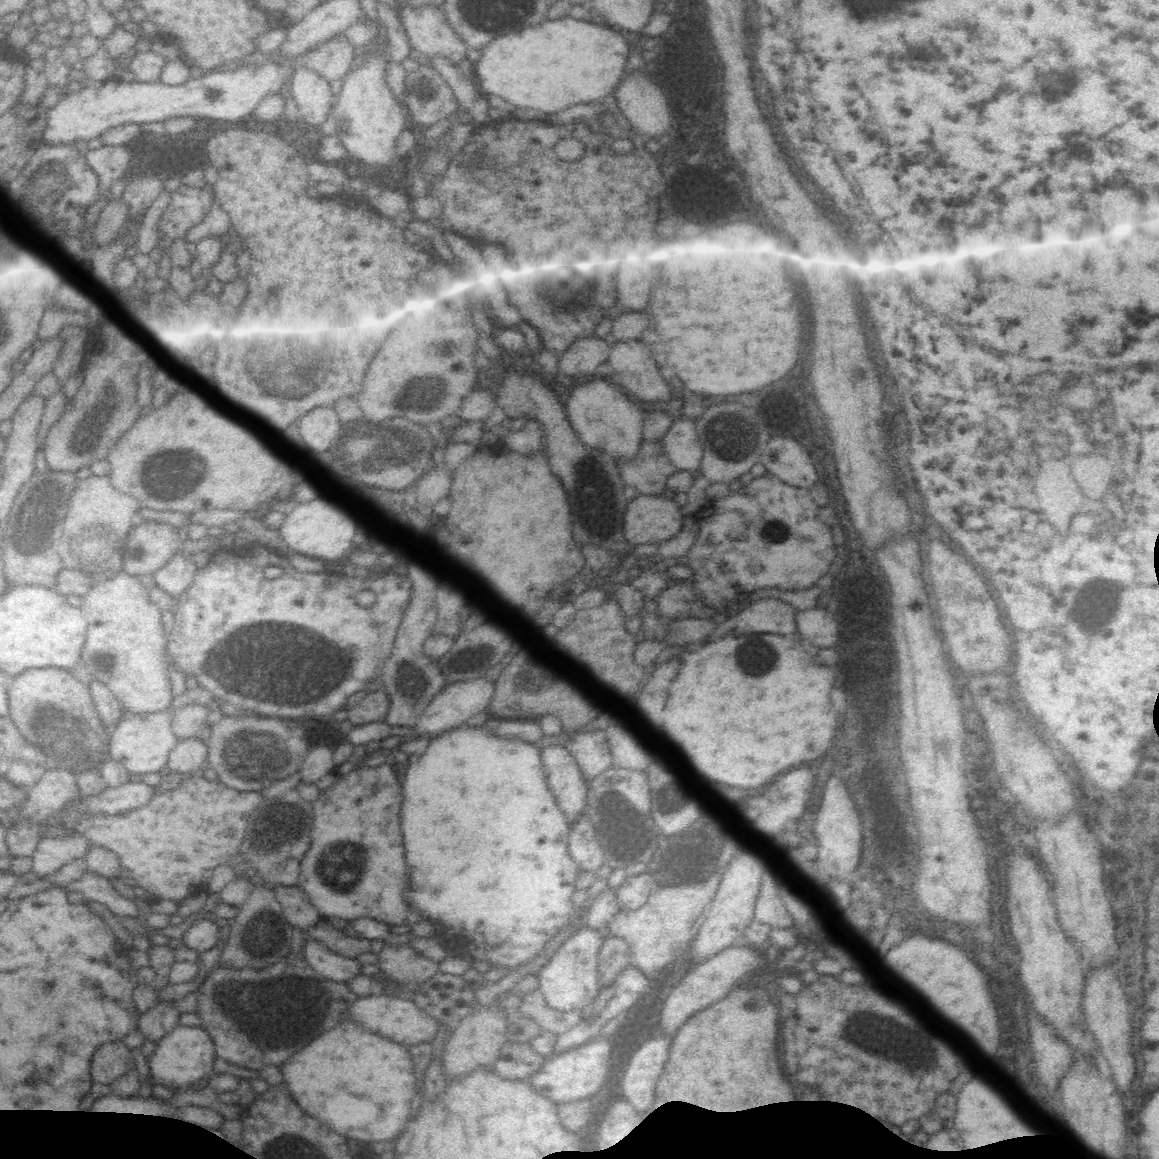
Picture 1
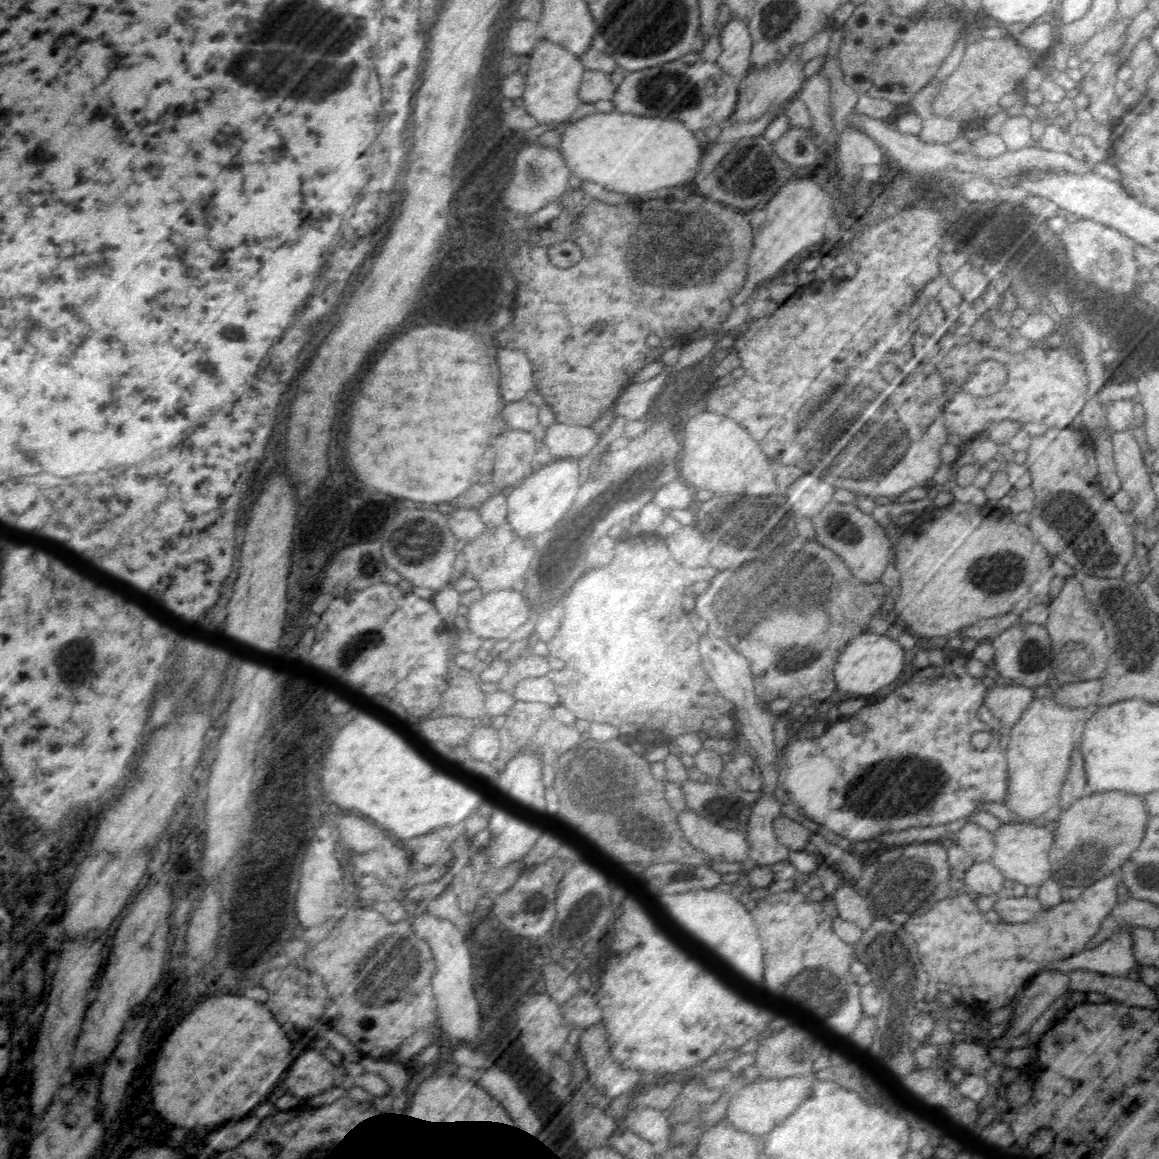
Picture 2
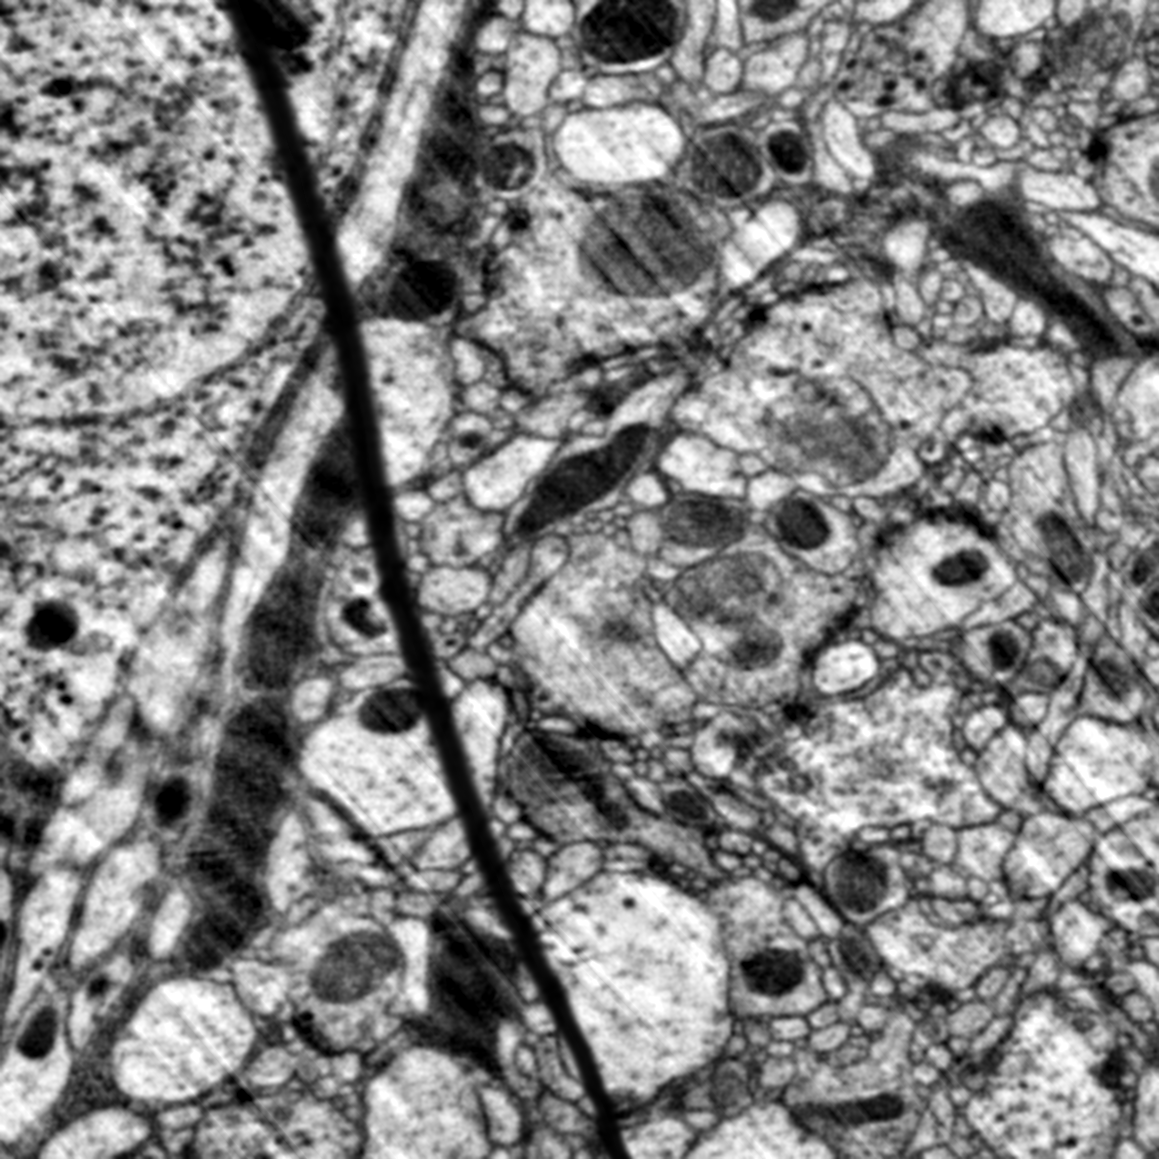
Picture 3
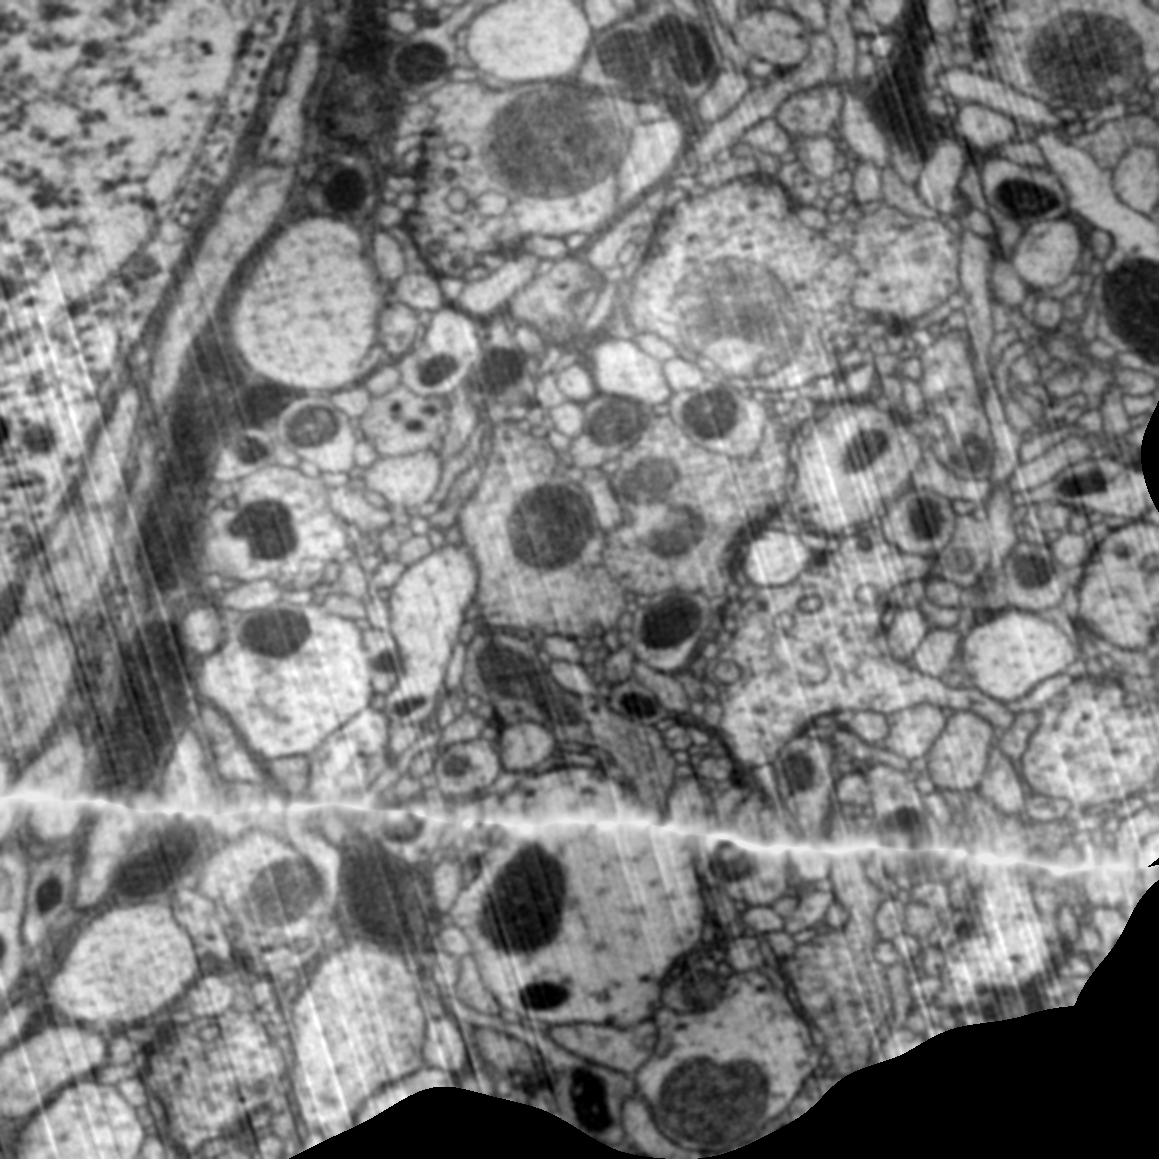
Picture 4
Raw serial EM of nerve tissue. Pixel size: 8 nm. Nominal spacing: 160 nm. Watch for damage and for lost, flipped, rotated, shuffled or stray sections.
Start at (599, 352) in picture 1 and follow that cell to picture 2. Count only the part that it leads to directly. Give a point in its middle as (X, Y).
(564, 441)

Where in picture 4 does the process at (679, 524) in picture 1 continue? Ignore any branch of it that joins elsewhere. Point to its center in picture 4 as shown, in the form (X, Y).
(408, 481)

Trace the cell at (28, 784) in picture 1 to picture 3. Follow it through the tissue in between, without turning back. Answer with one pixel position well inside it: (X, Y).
(1158, 864)

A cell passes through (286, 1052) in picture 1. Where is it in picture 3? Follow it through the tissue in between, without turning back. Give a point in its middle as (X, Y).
(852, 1096)

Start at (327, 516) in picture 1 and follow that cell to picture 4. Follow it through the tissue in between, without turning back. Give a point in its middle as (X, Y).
(775, 558)

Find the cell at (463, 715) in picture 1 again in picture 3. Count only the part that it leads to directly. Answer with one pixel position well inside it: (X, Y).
(646, 794)

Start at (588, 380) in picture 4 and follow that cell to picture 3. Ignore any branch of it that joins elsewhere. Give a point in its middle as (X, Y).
(647, 488)

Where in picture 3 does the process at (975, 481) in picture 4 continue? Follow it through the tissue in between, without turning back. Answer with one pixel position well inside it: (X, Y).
(1019, 599)

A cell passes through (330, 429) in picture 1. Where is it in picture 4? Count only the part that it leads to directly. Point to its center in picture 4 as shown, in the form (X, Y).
(681, 375)

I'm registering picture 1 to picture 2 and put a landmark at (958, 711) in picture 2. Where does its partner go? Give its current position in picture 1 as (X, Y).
(209, 592)

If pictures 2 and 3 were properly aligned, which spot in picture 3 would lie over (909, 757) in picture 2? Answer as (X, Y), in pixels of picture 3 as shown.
(866, 756)

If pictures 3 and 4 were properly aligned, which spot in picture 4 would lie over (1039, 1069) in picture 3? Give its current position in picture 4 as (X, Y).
(996, 952)

